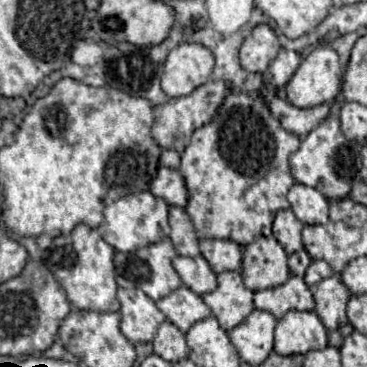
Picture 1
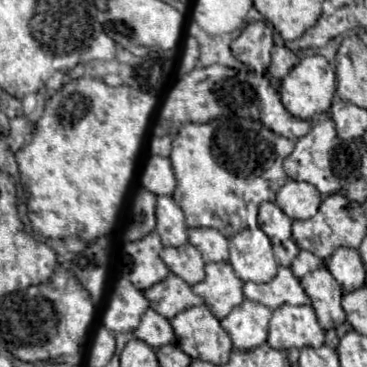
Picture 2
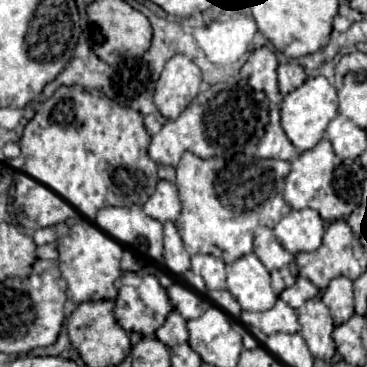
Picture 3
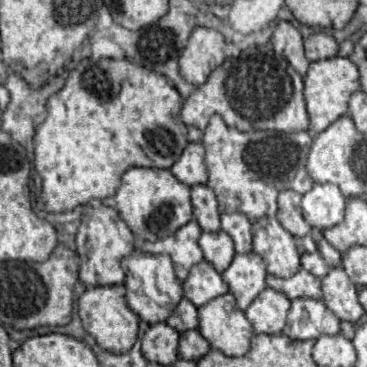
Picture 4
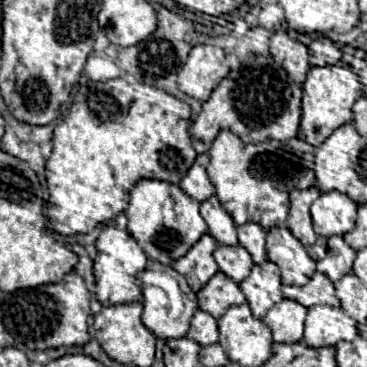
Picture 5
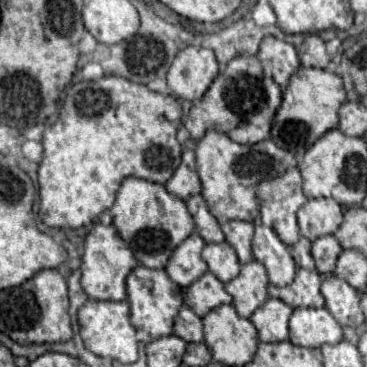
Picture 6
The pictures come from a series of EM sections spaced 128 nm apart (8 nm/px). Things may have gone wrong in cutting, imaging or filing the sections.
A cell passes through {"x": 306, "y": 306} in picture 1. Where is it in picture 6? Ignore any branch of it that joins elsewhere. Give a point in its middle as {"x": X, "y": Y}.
{"x": 305, "y": 291}

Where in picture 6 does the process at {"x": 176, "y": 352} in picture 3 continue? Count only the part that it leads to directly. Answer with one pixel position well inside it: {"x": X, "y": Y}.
{"x": 197, "y": 356}

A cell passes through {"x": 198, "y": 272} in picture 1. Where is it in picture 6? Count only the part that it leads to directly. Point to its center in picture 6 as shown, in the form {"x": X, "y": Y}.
{"x": 223, "y": 262}

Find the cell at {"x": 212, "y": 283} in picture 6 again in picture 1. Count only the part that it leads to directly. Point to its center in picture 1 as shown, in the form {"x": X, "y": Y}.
{"x": 182, "y": 308}

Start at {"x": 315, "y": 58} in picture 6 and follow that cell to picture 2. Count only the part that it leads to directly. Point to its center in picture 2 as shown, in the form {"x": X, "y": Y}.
{"x": 284, "y": 59}

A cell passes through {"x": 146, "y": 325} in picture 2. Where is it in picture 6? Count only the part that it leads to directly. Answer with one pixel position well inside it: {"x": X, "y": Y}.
{"x": 187, "y": 325}

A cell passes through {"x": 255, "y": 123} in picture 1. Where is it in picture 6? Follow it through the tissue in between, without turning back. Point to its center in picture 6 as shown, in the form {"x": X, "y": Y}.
{"x": 229, "y": 172}

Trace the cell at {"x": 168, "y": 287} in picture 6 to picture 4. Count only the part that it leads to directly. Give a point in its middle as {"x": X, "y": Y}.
{"x": 145, "y": 308}

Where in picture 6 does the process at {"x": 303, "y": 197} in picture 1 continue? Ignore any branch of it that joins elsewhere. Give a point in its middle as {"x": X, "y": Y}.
{"x": 318, "y": 219}

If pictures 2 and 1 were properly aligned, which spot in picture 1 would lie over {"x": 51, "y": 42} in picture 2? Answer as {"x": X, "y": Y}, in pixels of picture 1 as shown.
{"x": 39, "y": 45}

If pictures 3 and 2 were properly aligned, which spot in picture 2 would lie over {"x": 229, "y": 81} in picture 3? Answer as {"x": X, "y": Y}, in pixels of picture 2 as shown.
{"x": 228, "y": 55}

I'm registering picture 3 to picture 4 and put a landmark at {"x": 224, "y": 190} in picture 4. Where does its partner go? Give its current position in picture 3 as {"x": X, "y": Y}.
{"x": 198, "y": 229}

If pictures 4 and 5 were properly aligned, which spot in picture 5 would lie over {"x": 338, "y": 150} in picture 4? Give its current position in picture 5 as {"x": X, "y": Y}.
{"x": 343, "y": 157}

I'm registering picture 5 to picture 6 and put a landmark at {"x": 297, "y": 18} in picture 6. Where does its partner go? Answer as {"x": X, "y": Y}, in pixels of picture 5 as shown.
{"x": 310, "y": 16}

